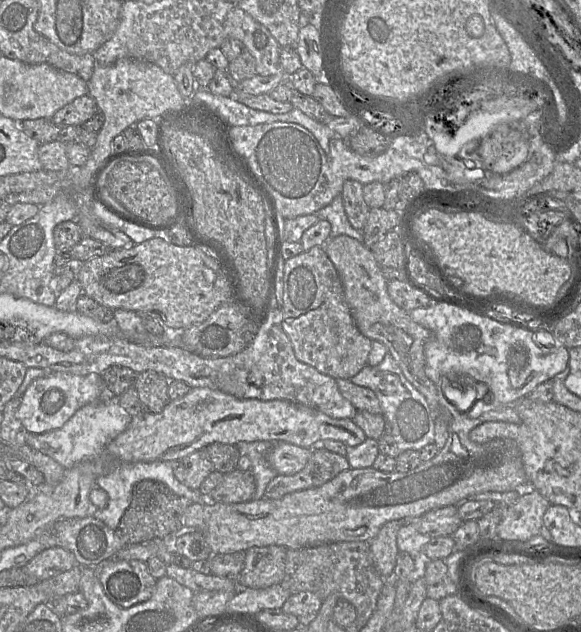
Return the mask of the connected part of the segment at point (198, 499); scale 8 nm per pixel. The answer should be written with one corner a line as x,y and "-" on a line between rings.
155,461
155,462
137,462
120,464
106,475
97,478
96,485
103,489
108,495
108,503
104,509
95,509
92,511
92,516
102,521
107,527
115,530
120,522
126,509
129,507
132,499
133,485
140,480
156,480
175,494
187,498
192,503
205,503
209,501
204,497
199,490
192,490
184,483
177,480
173,473
173,463
178,461

